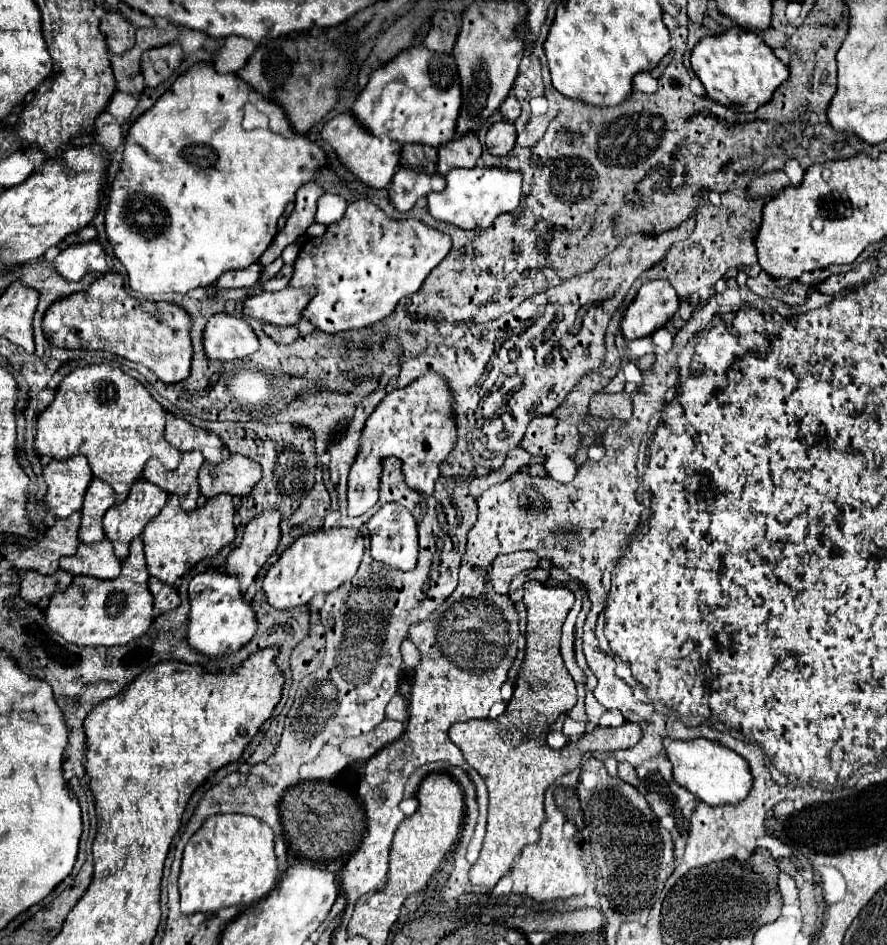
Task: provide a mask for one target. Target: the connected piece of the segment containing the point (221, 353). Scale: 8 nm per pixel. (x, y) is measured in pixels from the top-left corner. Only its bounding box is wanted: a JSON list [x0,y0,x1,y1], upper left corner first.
[205,312,259,360]

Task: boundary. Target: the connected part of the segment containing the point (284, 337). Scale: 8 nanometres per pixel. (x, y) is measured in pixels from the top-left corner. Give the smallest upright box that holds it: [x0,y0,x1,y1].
[263,324,299,344]

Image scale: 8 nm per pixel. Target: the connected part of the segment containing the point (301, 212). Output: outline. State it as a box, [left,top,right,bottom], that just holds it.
[259,182,323,266]

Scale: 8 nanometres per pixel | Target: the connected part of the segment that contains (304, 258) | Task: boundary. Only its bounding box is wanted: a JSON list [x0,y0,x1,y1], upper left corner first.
[291,200,451,334]

